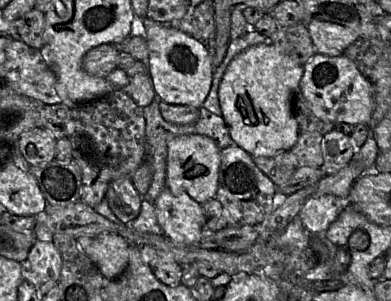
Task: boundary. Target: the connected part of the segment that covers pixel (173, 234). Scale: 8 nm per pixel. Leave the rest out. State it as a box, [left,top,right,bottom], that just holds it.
[153,187,204,245]

